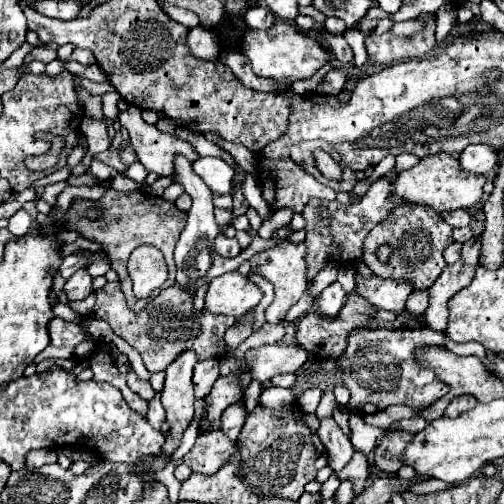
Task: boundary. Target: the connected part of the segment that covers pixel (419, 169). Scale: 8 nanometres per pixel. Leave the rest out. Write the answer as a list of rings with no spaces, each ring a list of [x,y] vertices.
[[[445,152],[421,158],[421,162],[415,164],[413,168],[397,172],[395,180],[393,180],[393,188],[395,188],[395,194],[399,200],[409,202],[409,204],[429,206],[439,214],[443,210],[459,210],[459,208],[475,206],[483,194],[483,184],[485,184],[485,176],[461,172],[459,162],[451,156],[447,156]]]

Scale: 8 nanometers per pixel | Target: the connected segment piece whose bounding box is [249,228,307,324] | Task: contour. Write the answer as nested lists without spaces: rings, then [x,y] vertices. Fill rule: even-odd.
[[[279,228],[275,232],[275,236],[283,238],[283,242],[277,244],[277,248],[273,250],[265,250],[265,252],[259,252],[255,254],[249,262],[251,262],[251,268],[255,274],[263,276],[265,280],[269,280],[273,286],[275,286],[275,298],[273,302],[269,304],[269,308],[265,310],[265,320],[269,324],[279,324],[285,320],[285,314],[287,310],[297,304],[297,300],[303,296],[303,292],[307,290],[307,278],[305,278],[305,270],[307,270],[307,264],[305,264],[305,244],[291,244],[285,240],[285,236],[291,232],[291,228]]]

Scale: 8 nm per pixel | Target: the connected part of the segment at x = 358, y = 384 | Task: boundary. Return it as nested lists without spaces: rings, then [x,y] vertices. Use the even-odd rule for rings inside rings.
[[[423,326],[417,330],[387,330],[387,328],[363,328],[363,332],[351,332],[347,338],[347,348],[339,356],[337,366],[343,372],[343,386],[351,392],[347,410],[369,414],[385,410],[393,404],[405,404],[413,410],[429,406],[447,394],[447,384],[443,384],[433,370],[417,366],[413,360],[413,350],[419,344],[439,344],[445,346],[443,334]]]

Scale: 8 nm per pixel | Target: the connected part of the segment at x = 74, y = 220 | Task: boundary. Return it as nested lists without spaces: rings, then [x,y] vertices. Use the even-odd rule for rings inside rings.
[[[109,188],[103,198],[99,200],[83,200],[77,198],[71,202],[71,208],[67,210],[67,230],[75,230],[79,232],[83,238],[87,238],[89,242],[97,242],[101,244],[103,252],[107,254],[107,258],[111,260],[111,268],[119,274],[119,282],[121,282],[121,292],[127,298],[127,304],[133,312],[141,312],[147,303],[153,298],[147,299],[135,298],[133,290],[131,290],[131,280],[127,274],[127,258],[129,254],[141,246],[141,244],[153,244],[155,248],[159,248],[165,256],[165,262],[169,270],[169,277],[161,289],[167,288],[175,284],[176,266],[173,264],[173,248],[175,242],[181,234],[181,230],[187,224],[187,212],[179,210],[173,202],[163,200],[161,196],[155,194],[147,194],[147,192],[119,192]],[[91,204],[99,204],[99,208],[103,208],[103,216],[99,216],[99,220],[87,220],[87,216],[83,216],[83,212],[87,212],[87,208],[91,208]]]

